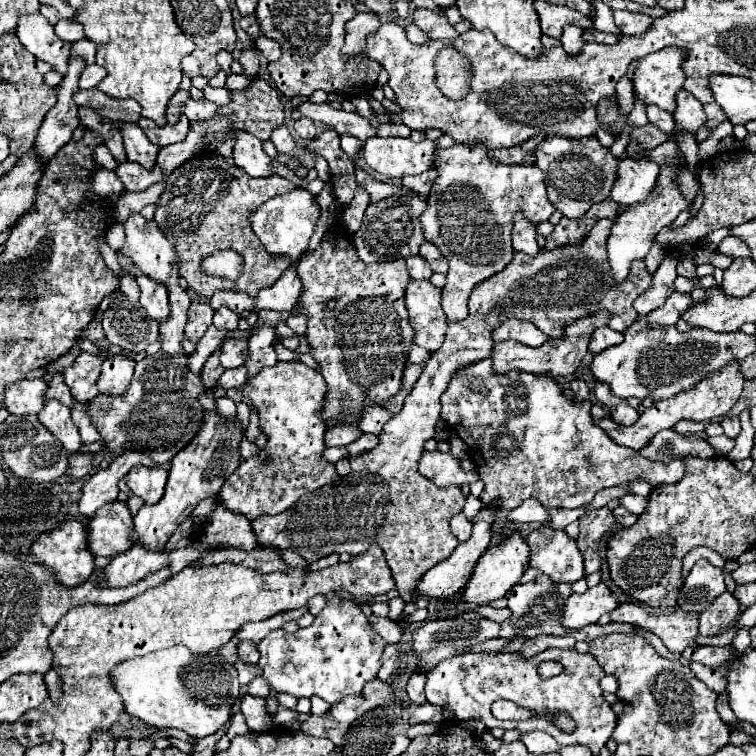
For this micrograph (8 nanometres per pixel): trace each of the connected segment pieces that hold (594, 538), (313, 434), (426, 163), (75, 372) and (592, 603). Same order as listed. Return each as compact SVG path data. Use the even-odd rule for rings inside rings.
M598 508L588 514L584 514L580 520L580 536L578 536L578 550L584 556L584 568L586 576L600 570L602 566L602 556L600 556L600 544L604 536L612 530L614 526L614 516L608 508Z
M276 362L272 368L262 368L250 378L242 386L242 392L228 390L228 398L234 402L254 404L260 414L260 430L268 436L268 446L256 456L242 460L238 470L226 478L218 494L220 504L254 520L262 514L280 514L302 494L314 492L340 478L334 464L328 464L322 458L322 450L326 448L326 424L320 418L324 394L326 382L322 380L322 374L304 362Z
M380 138L366 140L362 148L364 162L386 178L402 178L408 174L422 174L432 168L436 152L434 140L414 142L410 138Z
M82 352L74 364L64 370L64 382L78 402L90 402L98 394L96 380L100 376L100 366L100 356Z
M604 584L588 588L584 594L570 594L564 606L562 624L570 630L578 630L586 624L596 624L602 614L610 614L620 602L614 592Z

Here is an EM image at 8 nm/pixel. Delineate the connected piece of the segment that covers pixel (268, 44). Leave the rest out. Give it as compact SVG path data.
M258 36L252 44L266 60L278 60L280 58L280 44L278 42L274 42L270 38L264 38L264 36Z

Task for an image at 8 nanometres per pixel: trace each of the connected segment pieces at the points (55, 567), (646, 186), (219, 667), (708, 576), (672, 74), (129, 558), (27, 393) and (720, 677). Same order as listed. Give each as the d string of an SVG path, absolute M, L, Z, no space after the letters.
M70 520L64 522L62 526L54 528L52 532L44 532L40 534L34 544L30 546L30 554L38 558L38 562L48 568L52 572L54 578L60 580L62 586L66 588L74 588L84 584L90 574L94 572L94 556L88 550L88 542L86 542L86 526L80 524L80 521Z
M624 158L618 164L618 180L612 188L612 200L620 206L640 202L654 188L660 166L652 160Z
M234 642L208 654L192 654L184 646L176 646L126 660L110 676L124 700L126 714L134 714L154 728L178 728L192 738L206 738L230 720L232 706L238 700L236 658Z
M702 558L694 564L684 588L678 592L678 606L686 612L704 612L724 590L724 570Z
M664 48L642 58L632 78L634 96L646 106L656 104L666 112L674 112L674 98L684 84L684 72L680 66L682 50L678 48Z
M134 546L124 554L118 554L110 560L110 564L100 572L98 584L106 584L106 588L122 588L136 584L152 572L158 572L168 564L168 554L148 552L142 546Z
M42 378L36 380L18 380L14 384L6 386L4 406L10 414L38 414L44 406L44 394L46 394L48 382Z
M690 662L690 670L694 670L694 676L716 693L726 692L728 671L725 668L712 670L712 668L706 668L706 666L698 664L698 662Z

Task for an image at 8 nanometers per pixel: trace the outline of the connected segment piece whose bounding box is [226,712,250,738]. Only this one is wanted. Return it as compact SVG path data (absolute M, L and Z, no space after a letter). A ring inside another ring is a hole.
M242 712L232 714L232 722L230 722L230 726L228 726L228 732L226 732L226 734L228 734L230 738L234 738L234 736L238 736L238 734L246 734L246 732L250 732L250 728L246 726Z

